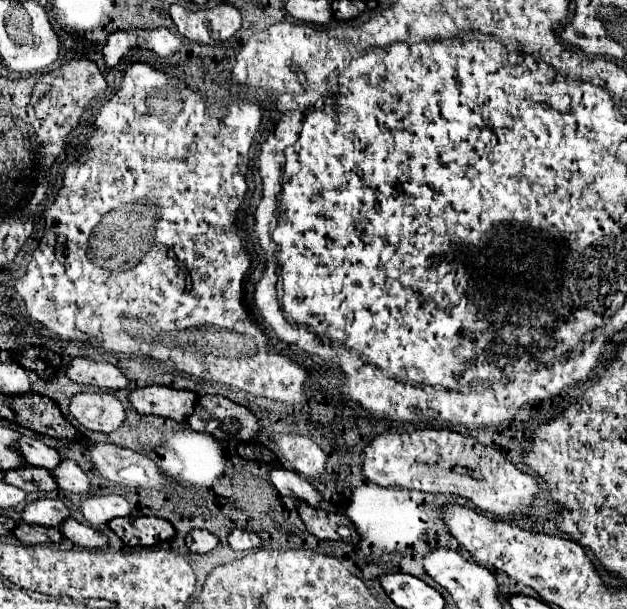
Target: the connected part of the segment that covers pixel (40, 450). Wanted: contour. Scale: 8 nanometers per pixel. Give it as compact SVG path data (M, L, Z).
M21 436L19 450L23 452L23 458L27 460L27 464L41 466L41 468L47 468L47 470L55 470L63 460L61 454L55 448L43 444L37 438L29 438L29 436Z

